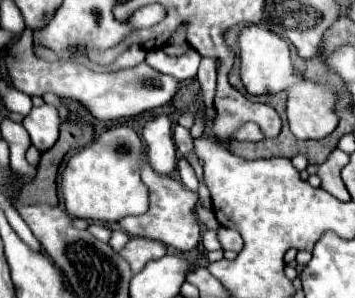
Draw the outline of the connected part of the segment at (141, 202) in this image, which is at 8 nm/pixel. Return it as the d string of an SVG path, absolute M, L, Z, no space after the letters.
M112 127L76 153L62 173L62 195L72 217L112 223L148 211L148 187L140 179L142 141L130 127Z

